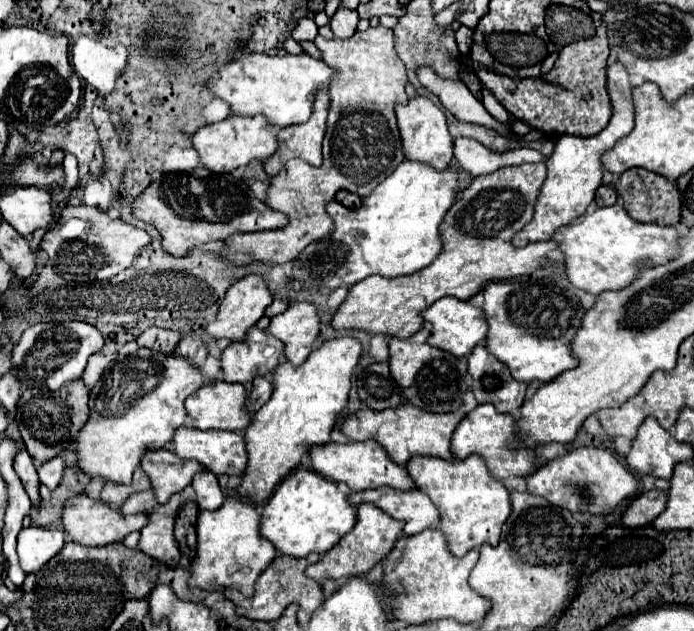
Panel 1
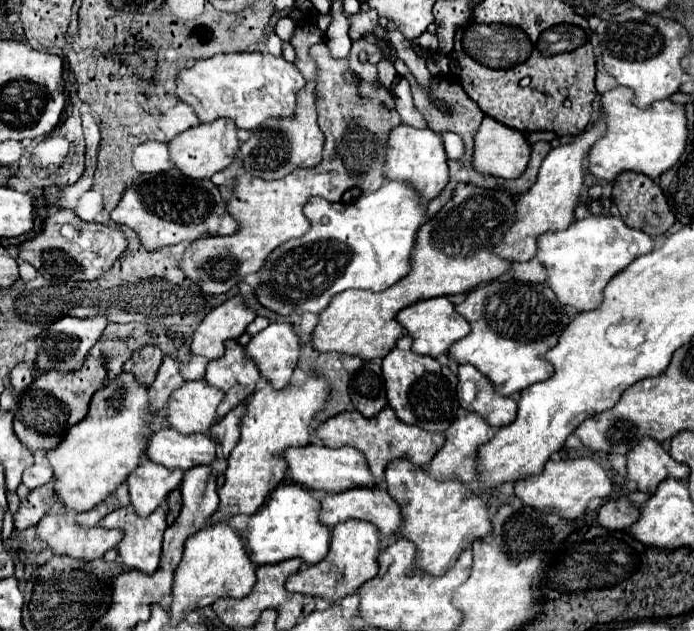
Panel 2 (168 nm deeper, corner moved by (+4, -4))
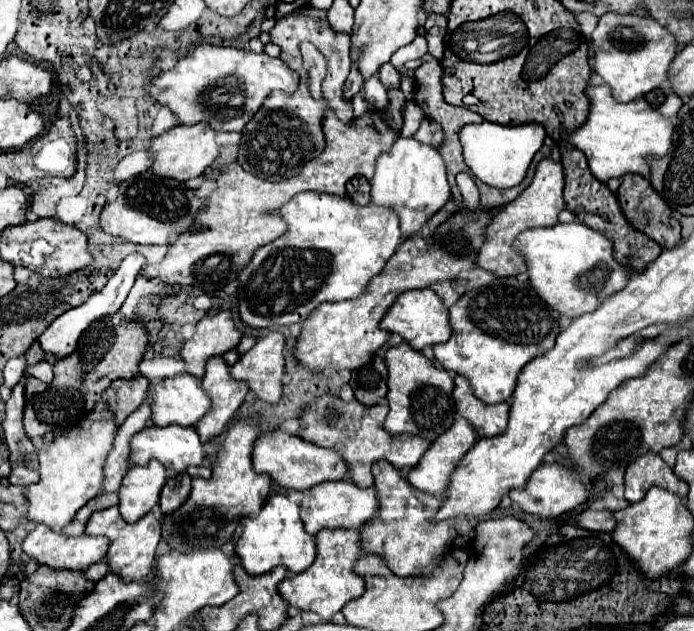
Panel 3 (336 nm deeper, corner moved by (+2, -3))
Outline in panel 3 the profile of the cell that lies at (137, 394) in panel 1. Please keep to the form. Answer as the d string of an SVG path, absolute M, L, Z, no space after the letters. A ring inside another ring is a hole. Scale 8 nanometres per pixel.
M101 404L93 412L89 412L79 426L57 434L49 432L43 436L43 444L39 448L39 482L25 488L27 496L27 520L49 524L49 528L61 530L65 524L73 520L79 508L87 504L101 492L103 482L103 462L113 448L113 438L117 432L117 424L109 410L101 410Z

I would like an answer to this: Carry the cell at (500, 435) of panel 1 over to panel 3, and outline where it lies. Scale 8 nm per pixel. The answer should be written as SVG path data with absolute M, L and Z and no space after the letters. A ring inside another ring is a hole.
M457 418L457 420L453 422L453 426L451 426L445 434L441 434L441 436L427 448L427 452L421 456L419 464L407 472L407 476L405 476L407 482L409 482L413 488L417 488L417 490L421 490L421 492L427 492L427 494L431 494L431 496L443 496L443 490L445 490L447 484L449 484L451 472L457 468L457 464L461 462L461 458L467 454L467 450L469 450L473 444L475 444L475 432L473 432L473 428L469 428L469 422L467 422L467 420Z

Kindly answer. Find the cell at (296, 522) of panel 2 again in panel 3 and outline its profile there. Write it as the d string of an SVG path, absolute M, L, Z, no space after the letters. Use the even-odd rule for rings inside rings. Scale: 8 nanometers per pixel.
M275 494L263 504L263 508L257 516L243 518L243 532L241 532L239 540L235 542L235 554L241 558L241 566L245 568L247 574L259 576L259 574L273 570L275 566L285 566L291 574L299 574L299 572L307 570L315 560L315 538L311 534L307 534L303 528L303 522L299 518L299 504L291 502L285 494Z

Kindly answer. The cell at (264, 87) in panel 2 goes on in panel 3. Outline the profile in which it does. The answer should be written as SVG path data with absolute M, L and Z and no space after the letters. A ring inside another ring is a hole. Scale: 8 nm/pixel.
M197 44L171 70L159 72L151 80L149 94L155 102L169 108L179 124L205 122L217 132L241 132L269 92L293 92L297 84L299 76L281 64L279 58L269 58L265 52L255 54L243 48Z

